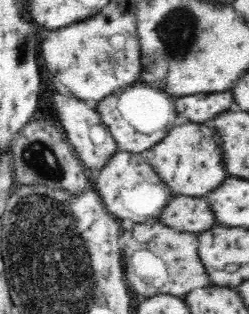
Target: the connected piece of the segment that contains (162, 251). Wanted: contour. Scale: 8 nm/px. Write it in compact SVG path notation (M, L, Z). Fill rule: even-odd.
M135 223L129 230L123 230L125 233L121 235L123 239L123 253L135 253L139 249L149 249L151 253L155 253L155 257L159 257L163 263L165 263L165 271L167 271L167 283L163 285L157 285L157 283L151 283L149 277L127 277L131 281L131 287L139 293L139 295L145 295L145 297L153 297L157 293L167 293L167 295L189 295L191 291L195 289L201 289L201 287L209 287L211 285L211 277L207 275L207 269L205 265L201 263L201 257L199 257L199 235L193 235L193 233L181 233L181 231L175 231L163 223L155 223L153 225L147 225L143 223Z

